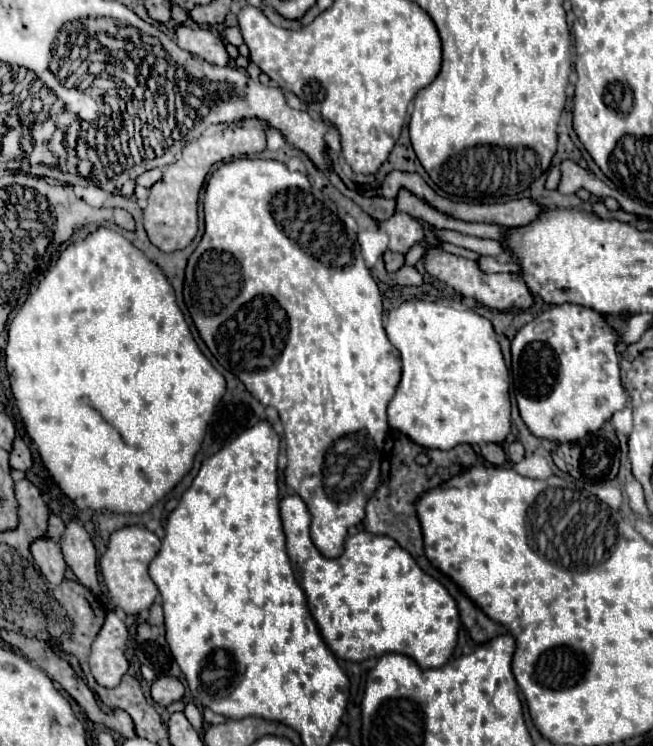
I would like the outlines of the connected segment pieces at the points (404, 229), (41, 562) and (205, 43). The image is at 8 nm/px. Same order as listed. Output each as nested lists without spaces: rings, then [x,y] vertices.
[[[395,212],[385,222],[379,222],[379,230],[389,236],[389,250],[407,254],[411,246],[425,242],[425,232],[423,226],[409,214],[405,212]]]
[[[35,540],[31,544],[31,554],[37,562],[37,566],[41,568],[43,576],[51,582],[51,584],[61,584],[65,580],[65,570],[67,570],[67,564],[63,560],[63,554],[61,554],[61,548],[59,544],[55,544],[53,540]]]
[[[179,26],[177,44],[199,58],[205,58],[209,64],[215,64],[215,66],[229,64],[225,42],[219,36],[213,36],[209,30],[201,30],[201,28],[193,30],[189,26]]]

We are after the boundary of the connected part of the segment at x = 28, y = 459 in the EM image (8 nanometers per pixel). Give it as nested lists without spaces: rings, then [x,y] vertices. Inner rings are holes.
[[[17,438],[15,444],[13,444],[13,452],[11,452],[11,466],[15,470],[21,470],[21,472],[27,472],[31,470],[33,466],[33,456],[31,456],[31,450],[27,448],[27,444]]]

